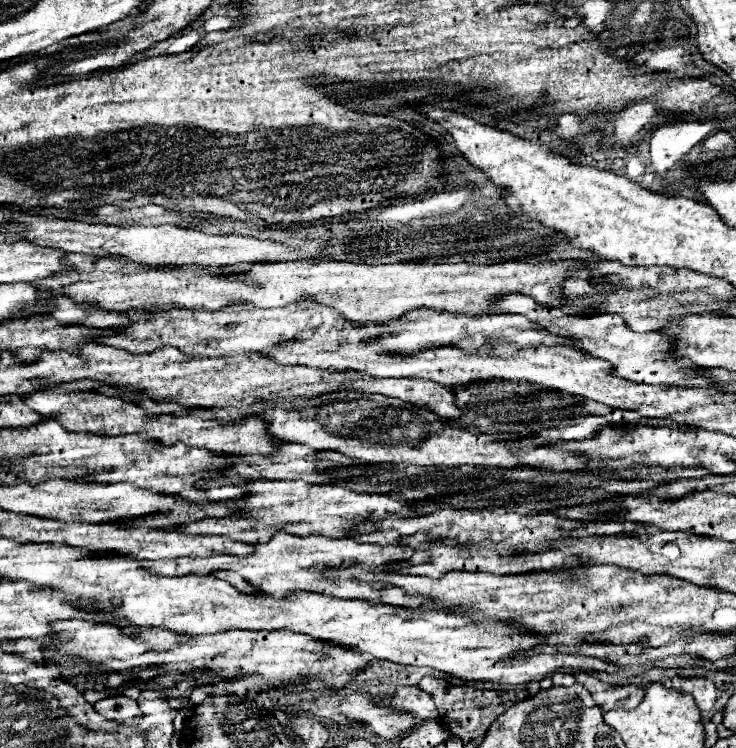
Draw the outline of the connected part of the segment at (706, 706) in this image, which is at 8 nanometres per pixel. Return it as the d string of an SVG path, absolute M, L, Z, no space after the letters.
M674 676L672 678L672 688L680 690L680 692L686 692L686 694L692 694L700 710L710 710L716 702L714 682L710 678L704 678L704 676L692 676L692 678Z

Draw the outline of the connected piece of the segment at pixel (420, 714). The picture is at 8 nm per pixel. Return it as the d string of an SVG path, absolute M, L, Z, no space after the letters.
M400 686L396 690L396 694L390 698L390 706L410 712L412 716L416 716L420 720L438 720L440 718L432 696L426 694L418 686Z

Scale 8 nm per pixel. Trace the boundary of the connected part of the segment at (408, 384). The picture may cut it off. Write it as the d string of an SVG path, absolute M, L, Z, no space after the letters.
M362 376L360 380L356 380L356 384L352 384L352 390L376 392L376 394L384 394L384 396L402 398L406 402L424 406L454 424L460 416L460 410L454 404L452 390L444 388L436 382L428 382L428 380L408 380L408 378L396 380L396 378Z

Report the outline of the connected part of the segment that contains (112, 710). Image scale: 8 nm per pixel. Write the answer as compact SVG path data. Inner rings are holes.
M122 696L120 700L110 698L110 700L100 700L96 702L96 712L100 712L108 720L116 720L120 724L136 724L140 720L140 710L136 700Z

